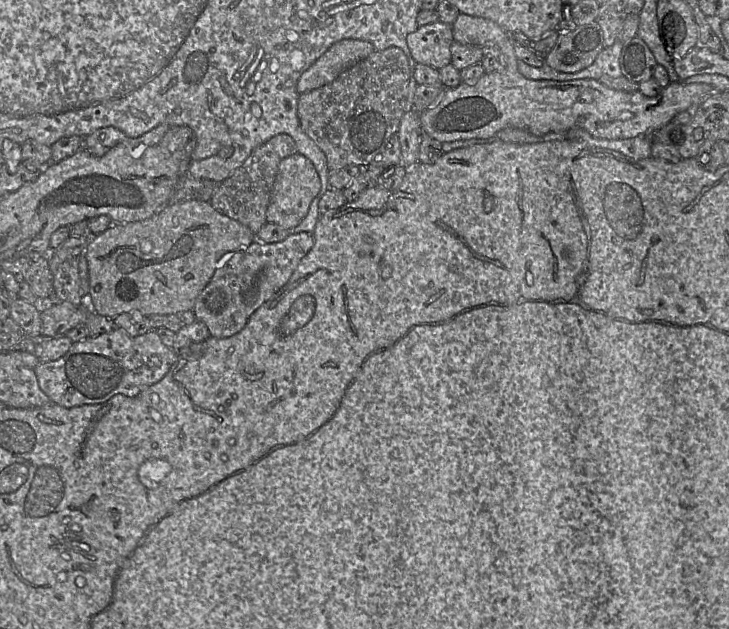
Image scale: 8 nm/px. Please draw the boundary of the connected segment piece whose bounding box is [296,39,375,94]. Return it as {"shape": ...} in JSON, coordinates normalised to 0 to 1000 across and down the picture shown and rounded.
{"shape":[[[469,62],[457,68],[409,126],[410,149],[458,129],[472,111],[514,81],[510,68],[494,62]]]}

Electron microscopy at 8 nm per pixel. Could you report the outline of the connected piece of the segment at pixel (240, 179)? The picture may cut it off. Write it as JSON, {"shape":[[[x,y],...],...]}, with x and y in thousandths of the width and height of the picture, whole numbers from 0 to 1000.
{"shape":[[[383,213],[351,235],[336,258],[300,296],[288,316],[294,332],[339,359],[353,370],[365,353],[365,335],[384,258],[407,243],[403,223],[394,213]]]}

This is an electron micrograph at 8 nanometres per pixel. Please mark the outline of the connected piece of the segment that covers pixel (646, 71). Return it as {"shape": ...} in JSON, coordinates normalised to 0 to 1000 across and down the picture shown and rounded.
{"shape":[[[877,59],[855,68],[849,102],[853,121],[875,134],[894,124],[903,103],[889,73]]]}

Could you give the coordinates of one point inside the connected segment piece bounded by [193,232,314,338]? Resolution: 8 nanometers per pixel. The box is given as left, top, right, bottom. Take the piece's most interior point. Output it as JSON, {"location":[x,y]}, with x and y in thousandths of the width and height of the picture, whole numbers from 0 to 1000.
{"location":[337,444]}

